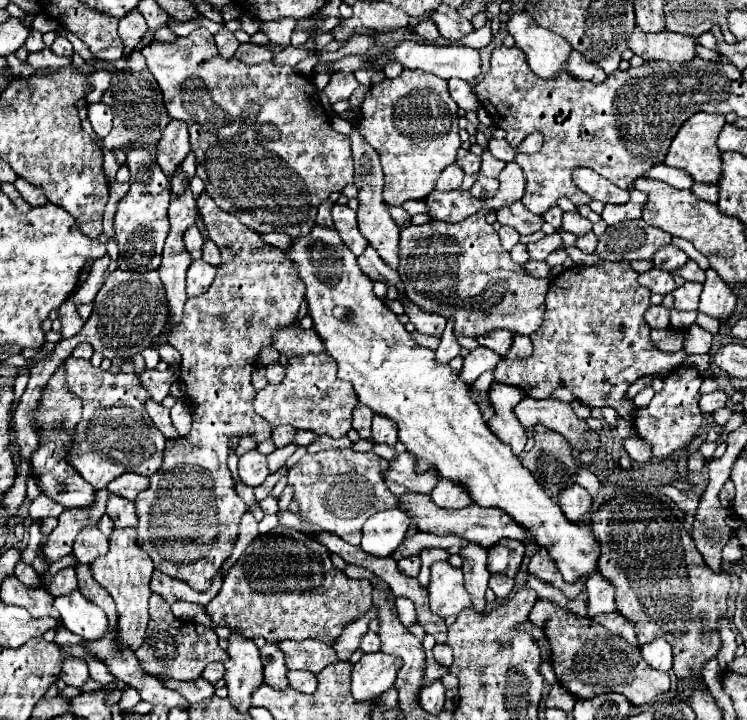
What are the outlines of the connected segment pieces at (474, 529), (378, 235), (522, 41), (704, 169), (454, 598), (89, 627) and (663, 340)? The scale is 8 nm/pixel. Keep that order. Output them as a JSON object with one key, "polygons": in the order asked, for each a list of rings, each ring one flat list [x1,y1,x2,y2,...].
{"polygons":[[[412,494,412,496,406,496,404,500,400,500,400,506,404,508,404,512,410,514,412,518,412,524,422,530,422,532,432,532,432,534,438,534,438,536,446,536,446,534,456,534,460,538,466,538,470,542,476,542,484,548,490,548,492,544,496,544,498,540,502,538,514,538,514,540,524,540,524,536,528,534,524,530,524,526,520,524,514,524,512,518,502,512,500,508,482,508,478,504,470,504,462,510,446,510,446,508,440,508,436,506,430,496,426,494]],[[354,126,352,134,352,156,354,156,354,186,358,188,358,228,362,232,362,236,368,238,368,242,378,250,380,258,390,266,396,268,398,266,398,236,400,236,400,228,398,224,392,220,388,206,382,198,382,188,384,188,384,172,382,172,382,164,380,164,380,154,364,140,364,136,360,134,358,126]],[[514,12,506,22,506,30,514,36,516,46,524,50,530,68,542,76,552,78,566,70,564,62,572,46,560,38,556,32,542,28,528,12]],[[708,112,692,114,678,130,676,140,672,140,664,164,686,170,690,176,694,176,696,182,718,182,722,174,722,156,716,148,716,136,720,134,724,122,726,122,724,114,708,114]],[[434,562,430,578,430,608,434,614,448,618,458,616,462,610,472,608,472,600,462,582,462,570,448,562]],[[80,590,56,598,62,624,84,640,98,640,108,632,108,618,102,608,92,604]],[[666,328,666,330,650,330,652,344,662,352,678,352,684,348,684,331]]]}

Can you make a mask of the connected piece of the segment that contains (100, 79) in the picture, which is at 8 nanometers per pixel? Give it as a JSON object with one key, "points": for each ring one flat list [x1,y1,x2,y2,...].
{"points":[[98,70,94,72,94,78,92,78,92,92,88,94,86,102,98,102,102,98,102,92,108,88,110,80,112,80,112,74,114,72,108,72,108,70]]}

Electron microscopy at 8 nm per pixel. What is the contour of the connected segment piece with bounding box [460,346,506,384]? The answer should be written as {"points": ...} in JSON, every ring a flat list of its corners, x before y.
{"points":[[478,346,476,350,472,350,466,358,464,358,464,366,460,372,460,378,466,384,472,384,480,374,484,374,486,370,494,370,506,356,500,356,496,352,492,352,490,348]]}

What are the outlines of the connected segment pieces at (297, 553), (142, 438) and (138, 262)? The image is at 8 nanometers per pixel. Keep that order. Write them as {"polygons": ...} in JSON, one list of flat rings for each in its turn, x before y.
{"polygons":[[[266,534,266,536,254,538,254,540,248,544,248,548,244,550,244,554,238,558,238,562,236,562,236,564,230,568,230,572,226,574,220,592,218,592,204,608,206,608,208,614,212,616,214,626,240,628,240,632,242,632,246,638,258,638,258,636,262,636,262,638,264,638,266,642,270,642,270,644,276,644,276,642,280,642,280,640,296,640,296,642,300,642,300,640,306,640,306,638,318,638,318,640,322,640,324,644,332,646,332,644,336,642,336,638,340,636,342,628,344,628,350,620,354,620,358,614,362,614,362,612,366,612,366,610,370,608,370,604,372,604,372,590,374,590,374,588,372,588,370,580,352,580,352,578,348,578,342,570,338,570,338,568,332,564,332,560,330,560,330,552,328,552,328,550,324,548,324,544,320,544,316,538,306,536,306,534,300,534,298,538,282,536,282,534]],[[70,356,66,360,66,384,84,404,82,420,76,426,76,440,68,456,84,480,94,488,104,488,124,472,152,476,160,468,166,438,144,412,144,400,150,396,134,374,110,374,94,368,88,360]],[[126,148,128,160,126,166,130,168,130,190,120,200,118,212,114,218,116,240,122,250,134,250,132,254,118,256,120,270,134,270,134,272,150,272,160,266,160,252,168,234,168,196,170,184,168,176,156,164,154,148]]]}

